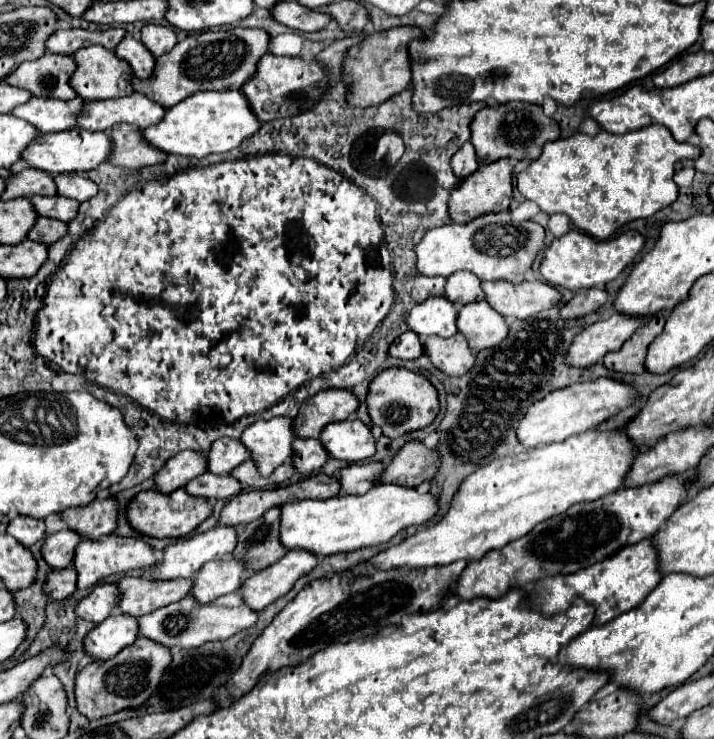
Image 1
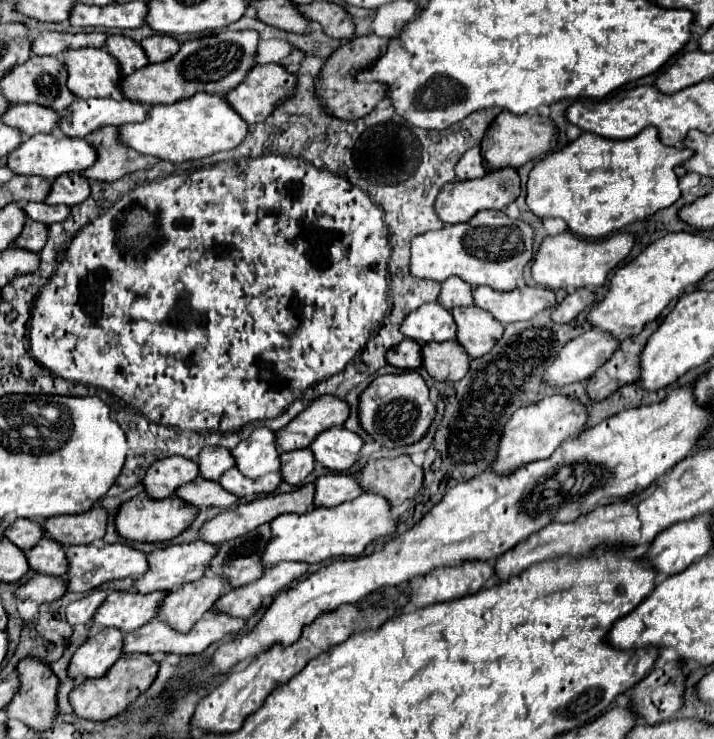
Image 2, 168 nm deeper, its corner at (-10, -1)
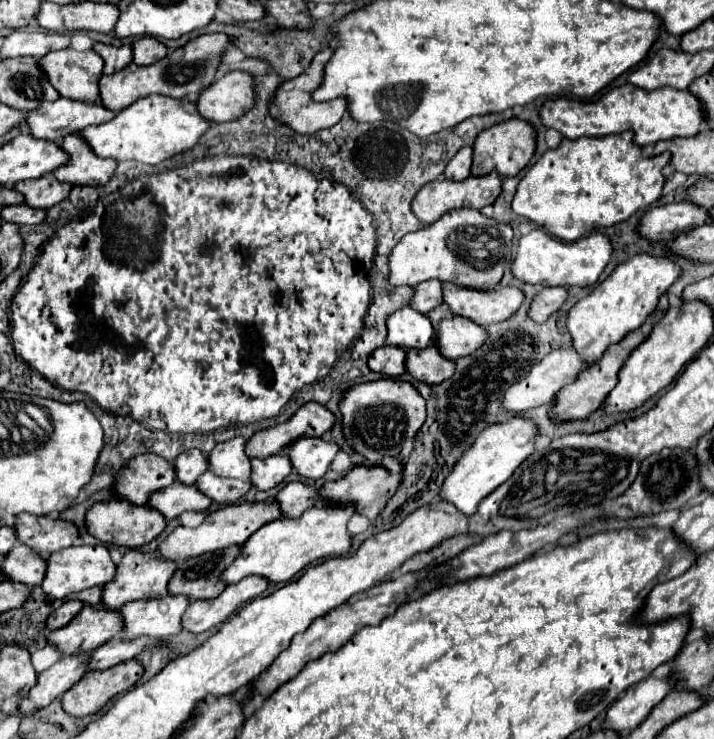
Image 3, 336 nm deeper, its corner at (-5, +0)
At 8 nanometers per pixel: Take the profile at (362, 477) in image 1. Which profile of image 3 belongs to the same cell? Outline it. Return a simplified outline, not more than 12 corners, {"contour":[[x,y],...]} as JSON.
{"contour":[[301,481],[287,483],[273,501],[281,517],[301,517],[321,499]]}

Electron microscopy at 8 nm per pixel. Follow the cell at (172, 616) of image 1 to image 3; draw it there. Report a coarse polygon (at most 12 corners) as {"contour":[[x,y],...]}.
{"contour":[[109,639],[87,661],[87,671],[105,671],[129,661],[153,639]]}

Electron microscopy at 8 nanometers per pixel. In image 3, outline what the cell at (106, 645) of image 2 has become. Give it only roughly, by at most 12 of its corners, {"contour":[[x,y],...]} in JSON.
{"contour":[[85,655],[61,657],[19,701],[19,717],[35,715],[85,675]]}

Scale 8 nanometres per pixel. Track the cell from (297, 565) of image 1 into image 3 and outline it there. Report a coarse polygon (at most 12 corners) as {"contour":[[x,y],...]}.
{"contour":[[241,579],[215,599],[191,601],[181,617],[189,633],[227,621],[259,597],[265,579]]}

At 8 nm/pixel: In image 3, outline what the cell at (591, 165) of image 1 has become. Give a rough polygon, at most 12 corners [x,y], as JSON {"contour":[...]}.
{"contour":[[629,131],[563,139],[513,211],[577,241],[651,207],[667,151]]}

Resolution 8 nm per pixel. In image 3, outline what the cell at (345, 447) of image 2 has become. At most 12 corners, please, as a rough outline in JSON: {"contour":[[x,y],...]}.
{"contour":[[297,439],[287,449],[293,469],[321,479],[339,447]]}

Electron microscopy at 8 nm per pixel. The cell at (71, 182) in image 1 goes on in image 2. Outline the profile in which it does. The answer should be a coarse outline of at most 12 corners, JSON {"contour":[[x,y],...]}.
{"contour":[[58,176],[46,204],[76,206],[90,196],[88,178]]}

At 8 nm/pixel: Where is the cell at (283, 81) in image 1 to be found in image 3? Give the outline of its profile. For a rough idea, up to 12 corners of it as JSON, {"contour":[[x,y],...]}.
{"contour":[[253,77],[215,79],[195,101],[215,123],[237,119],[253,103]]}

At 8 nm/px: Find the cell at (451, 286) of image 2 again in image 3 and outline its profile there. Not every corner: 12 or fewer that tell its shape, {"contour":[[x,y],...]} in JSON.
{"contour":[[435,279],[417,285],[409,307],[427,315],[441,305]]}

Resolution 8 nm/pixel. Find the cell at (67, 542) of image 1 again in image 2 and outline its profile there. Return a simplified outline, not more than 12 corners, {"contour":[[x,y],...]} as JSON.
{"contour":[[44,536],[26,552],[32,570],[66,576],[62,544]]}

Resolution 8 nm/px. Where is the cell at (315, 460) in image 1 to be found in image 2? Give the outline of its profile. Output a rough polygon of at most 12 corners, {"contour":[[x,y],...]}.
{"contour":[[310,448],[282,454],[282,478],[302,484],[314,470]]}

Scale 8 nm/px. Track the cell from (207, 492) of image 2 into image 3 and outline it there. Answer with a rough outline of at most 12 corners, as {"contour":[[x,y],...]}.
{"contour":[[173,483],[153,491],[147,505],[165,519],[205,511],[211,499],[195,485]]}

